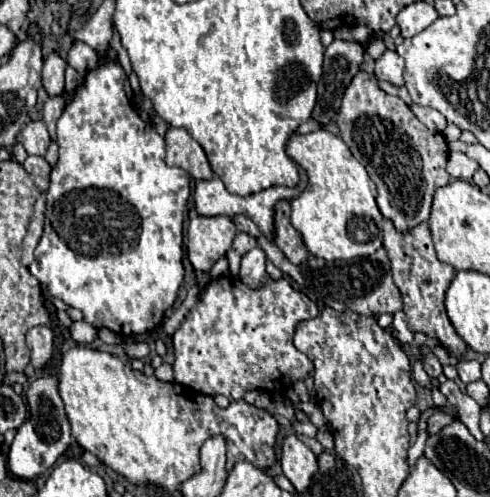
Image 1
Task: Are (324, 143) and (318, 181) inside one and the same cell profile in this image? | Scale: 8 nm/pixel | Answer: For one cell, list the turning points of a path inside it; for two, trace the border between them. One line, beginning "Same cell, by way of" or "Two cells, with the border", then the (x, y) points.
Same cell, by way of (321, 162)

